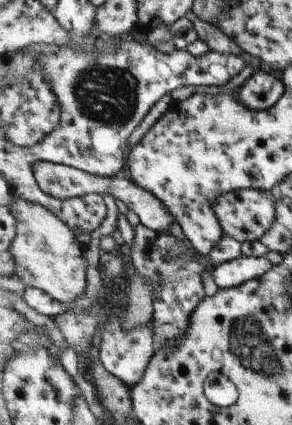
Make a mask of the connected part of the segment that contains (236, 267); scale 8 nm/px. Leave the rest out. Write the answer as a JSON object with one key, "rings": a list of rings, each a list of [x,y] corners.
{"rings":[[[265,256],[244,257],[222,263],[212,270],[212,279],[221,290],[243,286],[244,283],[260,279],[262,275],[272,271],[272,265]]]}

